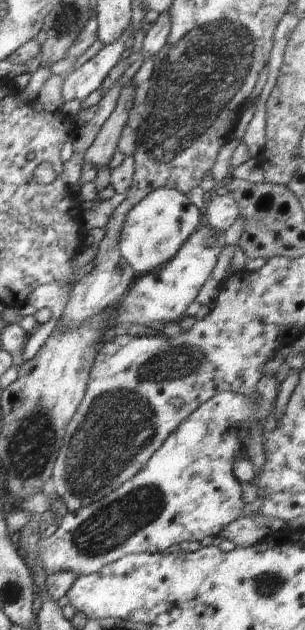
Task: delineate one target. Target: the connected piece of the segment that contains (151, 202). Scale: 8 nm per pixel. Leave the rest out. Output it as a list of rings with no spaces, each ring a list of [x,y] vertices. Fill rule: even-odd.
[[[168,187],[153,190],[127,214],[118,241],[120,254],[137,275],[152,272],[176,256],[182,243],[200,227],[200,220],[200,209],[179,190]]]

